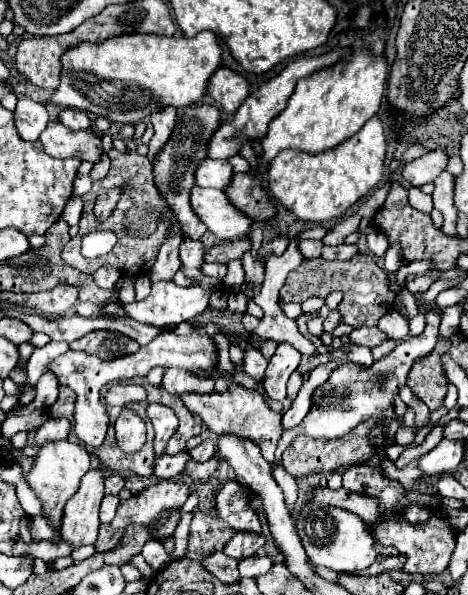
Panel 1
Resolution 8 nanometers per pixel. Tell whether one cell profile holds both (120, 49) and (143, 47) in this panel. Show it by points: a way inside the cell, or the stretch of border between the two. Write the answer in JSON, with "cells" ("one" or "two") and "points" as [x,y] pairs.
{"cells":"one","points":[[132,57]]}

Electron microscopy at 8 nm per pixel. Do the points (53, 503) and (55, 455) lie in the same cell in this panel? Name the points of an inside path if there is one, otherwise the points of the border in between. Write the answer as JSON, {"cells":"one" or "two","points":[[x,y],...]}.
{"cells":"one","points":[[53,479]]}

